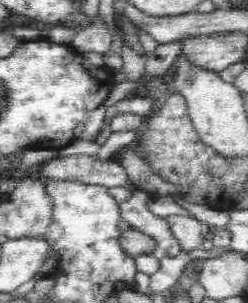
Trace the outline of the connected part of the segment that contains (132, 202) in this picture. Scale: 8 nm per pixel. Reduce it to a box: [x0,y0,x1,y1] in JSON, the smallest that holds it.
[119,189,182,257]

